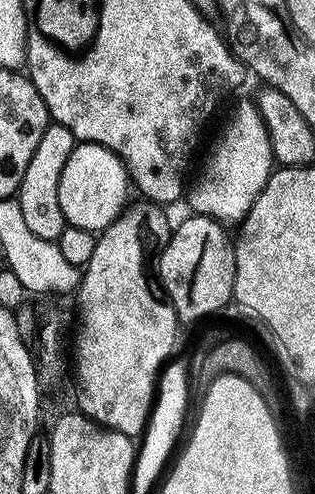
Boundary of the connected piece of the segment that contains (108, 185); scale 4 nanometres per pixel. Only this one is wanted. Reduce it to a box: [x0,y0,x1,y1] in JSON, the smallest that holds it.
[60,144,132,234]

